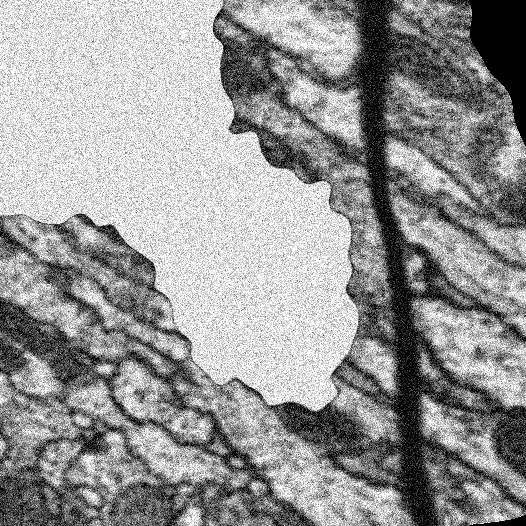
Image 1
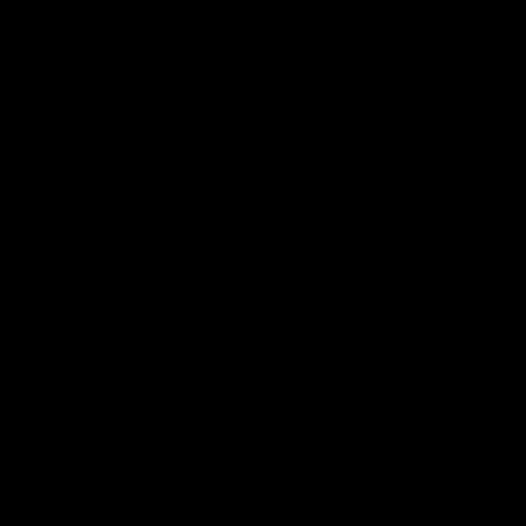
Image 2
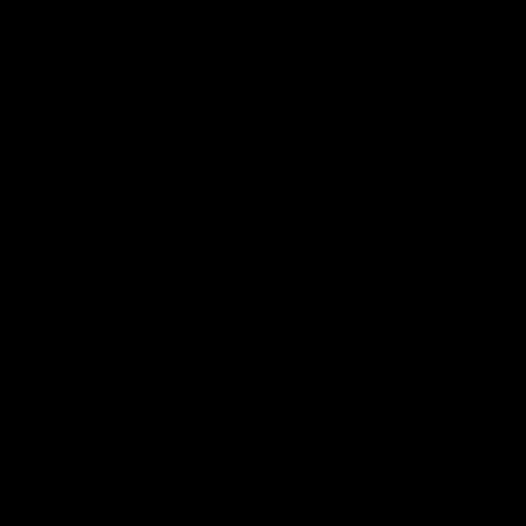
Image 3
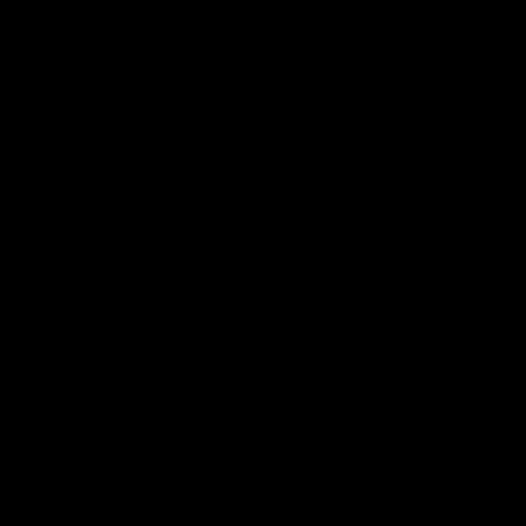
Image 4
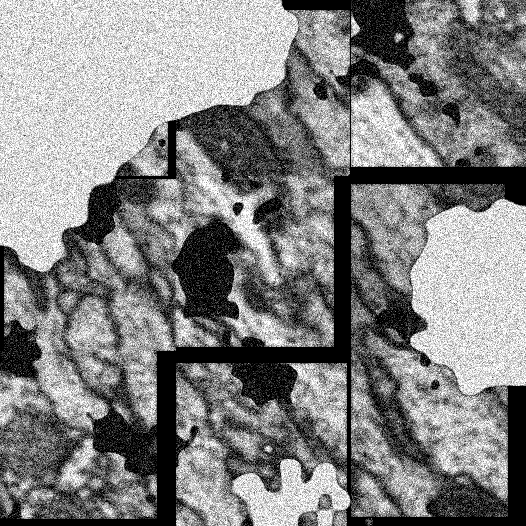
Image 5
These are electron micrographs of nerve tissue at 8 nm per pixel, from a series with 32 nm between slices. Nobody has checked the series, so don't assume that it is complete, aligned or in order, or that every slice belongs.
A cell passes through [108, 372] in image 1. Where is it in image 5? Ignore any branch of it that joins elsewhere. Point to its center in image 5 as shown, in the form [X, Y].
[67, 301]

